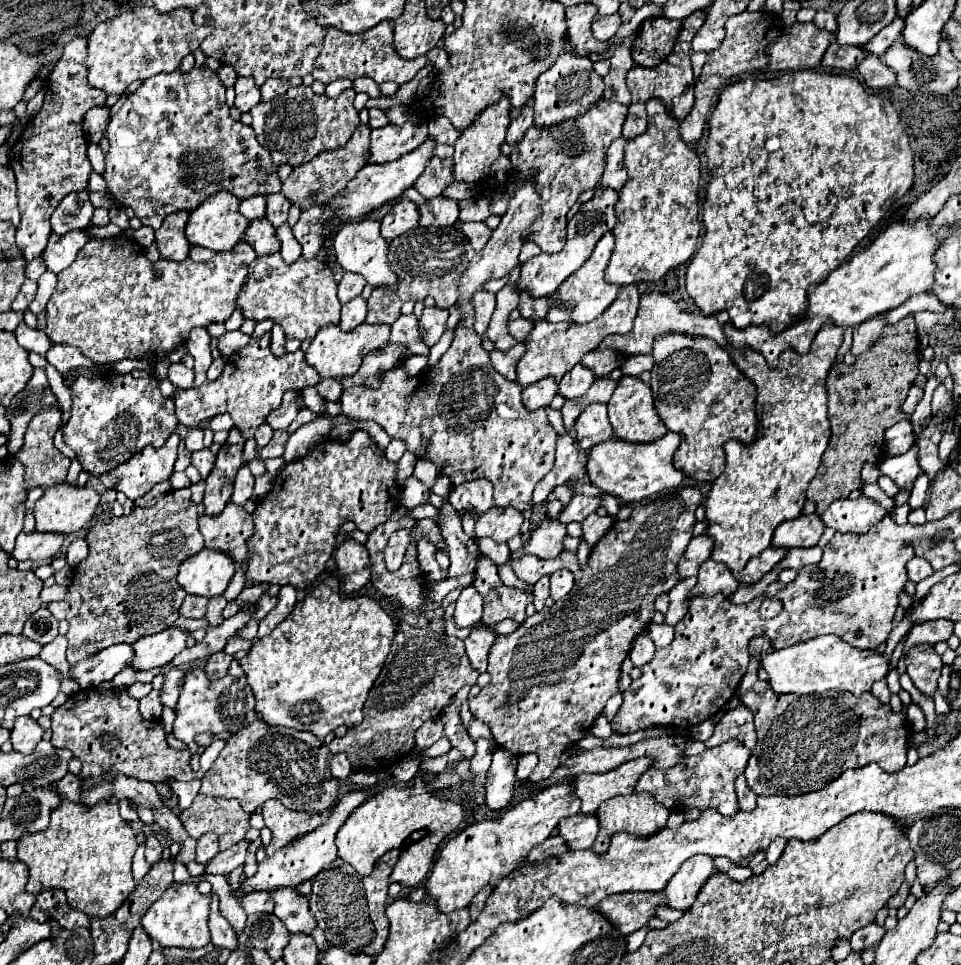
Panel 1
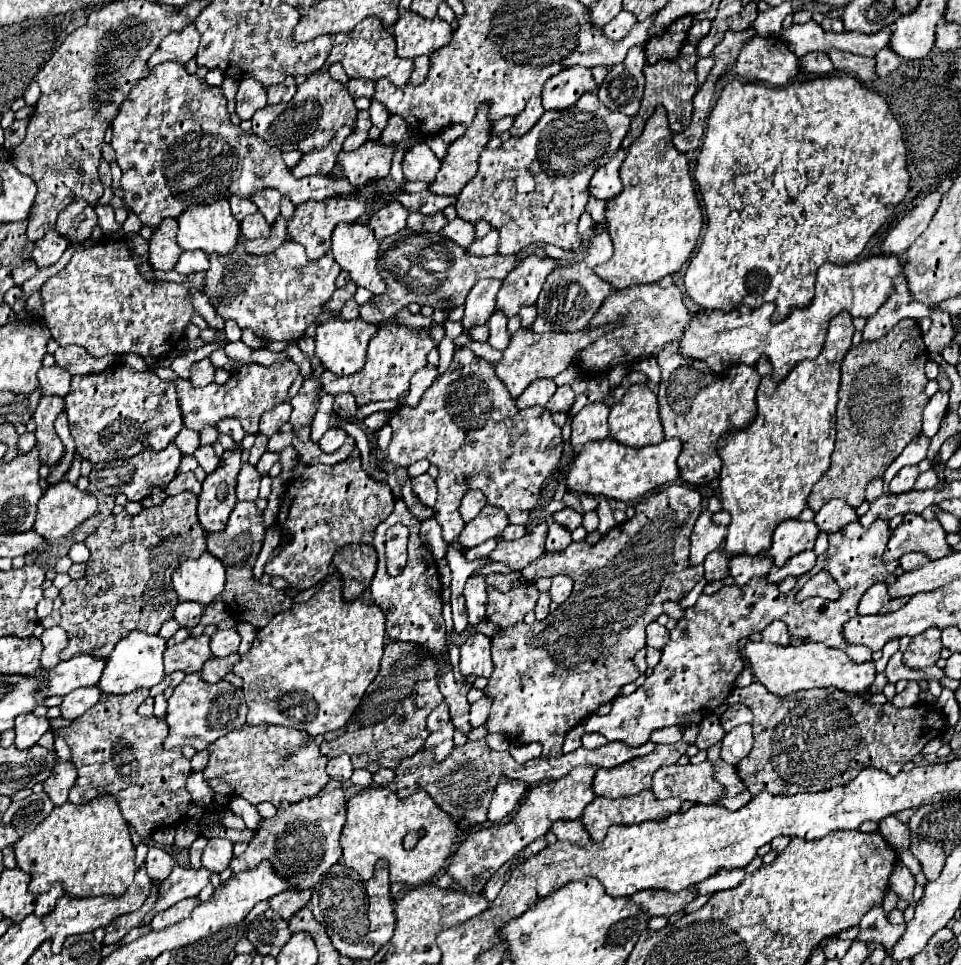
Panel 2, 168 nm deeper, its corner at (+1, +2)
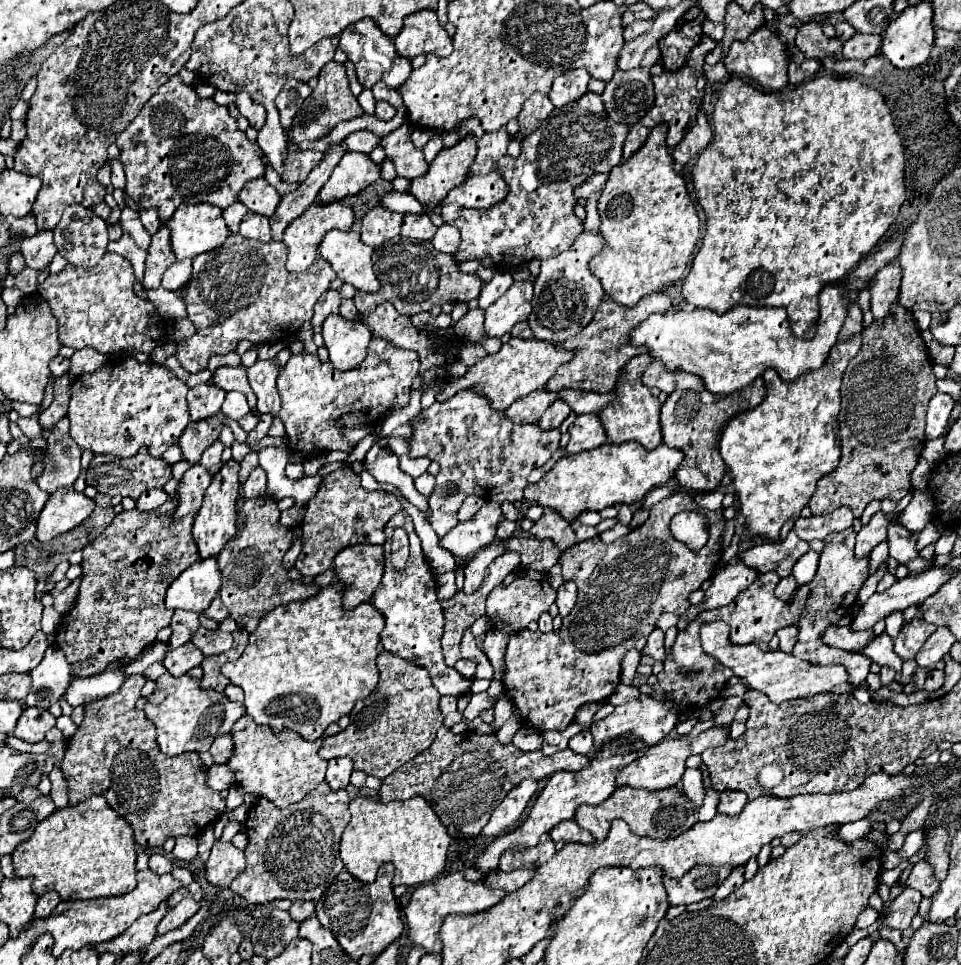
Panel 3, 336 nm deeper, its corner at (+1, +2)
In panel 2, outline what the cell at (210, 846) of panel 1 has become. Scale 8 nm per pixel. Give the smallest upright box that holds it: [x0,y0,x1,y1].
[202,839,232,873]

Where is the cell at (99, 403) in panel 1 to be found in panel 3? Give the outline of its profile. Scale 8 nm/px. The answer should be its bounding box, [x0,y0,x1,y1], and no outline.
[68,357,190,457]

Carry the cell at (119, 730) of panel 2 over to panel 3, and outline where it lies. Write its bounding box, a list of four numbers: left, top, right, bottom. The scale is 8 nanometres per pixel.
[62,675,226,847]

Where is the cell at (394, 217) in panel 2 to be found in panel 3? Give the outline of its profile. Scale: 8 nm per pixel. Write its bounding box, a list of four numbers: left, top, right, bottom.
[362,205,404,247]

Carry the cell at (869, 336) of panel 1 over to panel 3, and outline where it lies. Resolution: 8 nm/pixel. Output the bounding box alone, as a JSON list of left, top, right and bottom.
[870,259,900,321]

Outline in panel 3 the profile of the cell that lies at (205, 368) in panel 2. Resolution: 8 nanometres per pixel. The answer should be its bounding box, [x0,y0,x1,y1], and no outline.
[214,367,256,409]

